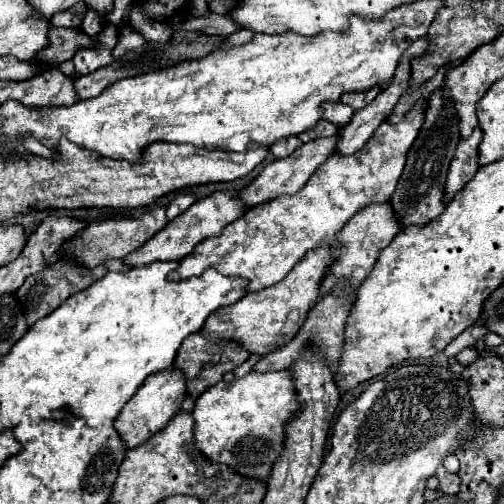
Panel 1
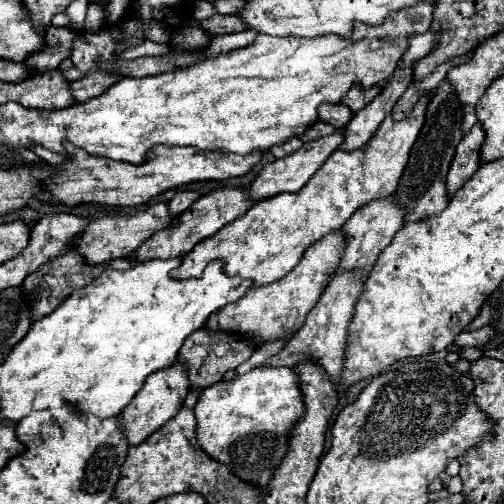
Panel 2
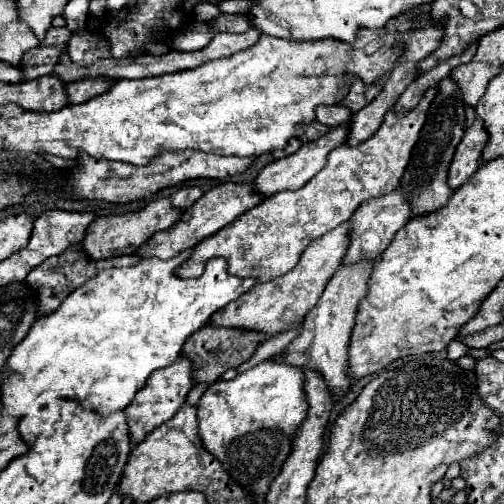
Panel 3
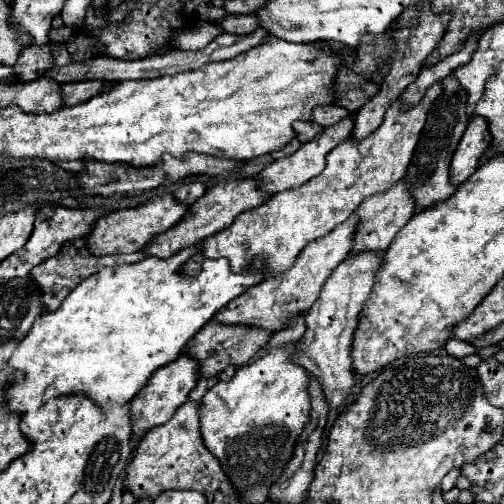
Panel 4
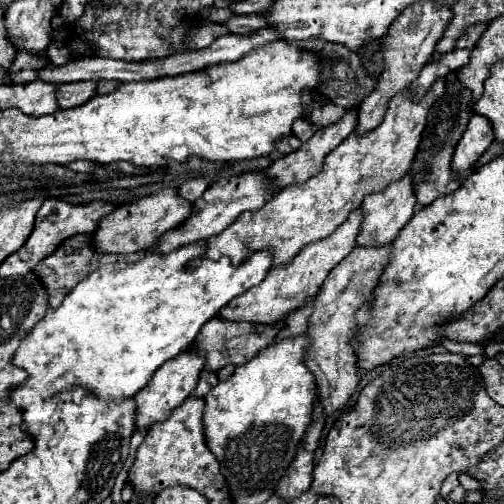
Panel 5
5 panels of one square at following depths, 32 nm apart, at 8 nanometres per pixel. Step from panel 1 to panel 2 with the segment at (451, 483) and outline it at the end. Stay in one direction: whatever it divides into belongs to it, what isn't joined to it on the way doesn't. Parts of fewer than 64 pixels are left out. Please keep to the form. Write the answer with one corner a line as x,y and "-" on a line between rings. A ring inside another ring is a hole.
444,471
442,474
440,474
439,478
450,494
460,493
462,491
463,483
459,475
451,477

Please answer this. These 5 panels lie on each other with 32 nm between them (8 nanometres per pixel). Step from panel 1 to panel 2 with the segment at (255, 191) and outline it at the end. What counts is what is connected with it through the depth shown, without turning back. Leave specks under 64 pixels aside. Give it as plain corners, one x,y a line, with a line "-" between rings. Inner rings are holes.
336,130
332,132
330,136
324,136
324,138
318,138
318,140
312,140
312,142
306,142
300,150
296,150
294,154
290,156
284,156
280,160
274,160
272,164
264,166
264,170
258,174
258,178
252,182
250,186
250,194
252,198
256,200
264,200
264,198
270,198
270,196
276,196
276,194
282,194
282,192
296,192
300,190
312,174
316,174
322,164
326,162
326,158
344,142
344,130

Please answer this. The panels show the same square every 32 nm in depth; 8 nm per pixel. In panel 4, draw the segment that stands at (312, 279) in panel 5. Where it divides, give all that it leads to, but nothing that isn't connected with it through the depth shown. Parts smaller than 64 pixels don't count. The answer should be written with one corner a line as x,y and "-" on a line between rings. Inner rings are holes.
352,214
346,222
336,226
336,230
332,230
330,234
326,234
324,238
318,238
316,242
310,242
298,254
292,268
288,268
282,274
272,274
266,280
262,280
260,284
256,284
256,288
250,288
248,292
244,292
244,296
238,296
236,300
232,300
232,304
226,304
220,312
216,312
214,320
222,322
222,324
260,326
270,332
286,328
288,320
294,314
306,312
314,304
314,300
318,298
320,288
322,288
324,280
330,276
332,268
336,268
336,264
340,264
340,260
344,260
350,254
350,250
354,246
356,226
358,226
358,216

